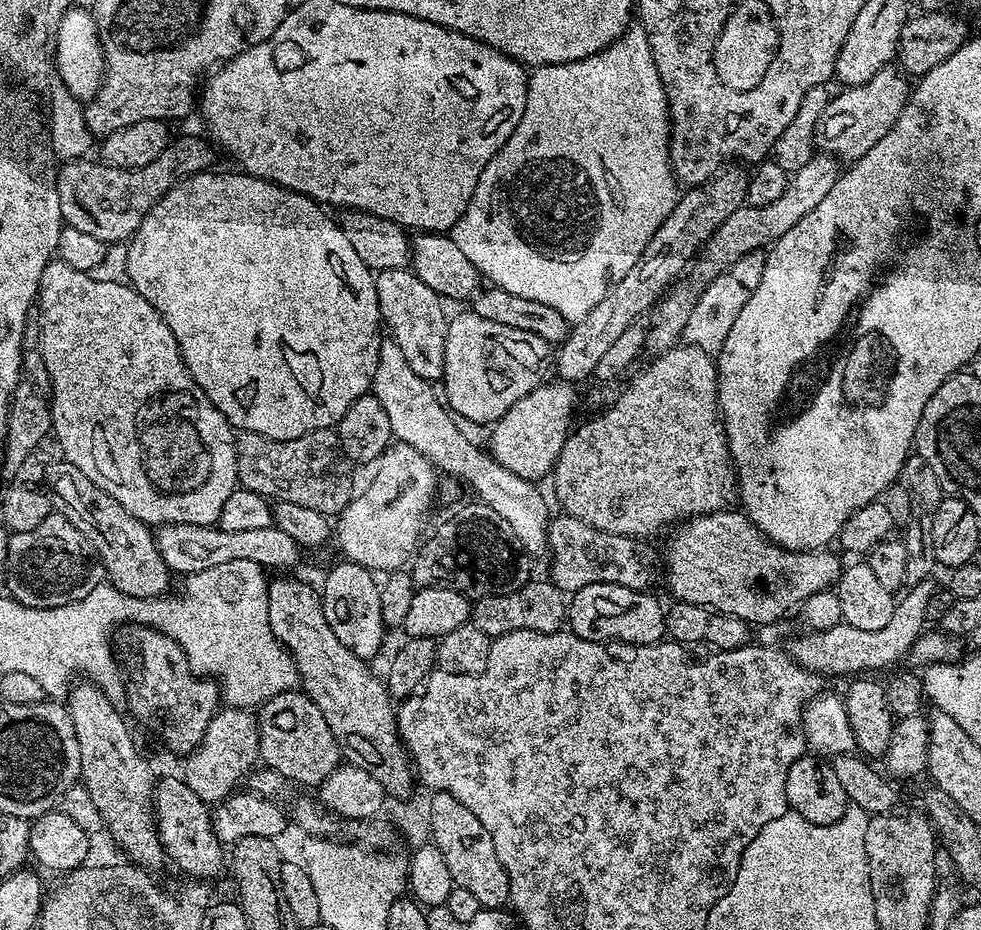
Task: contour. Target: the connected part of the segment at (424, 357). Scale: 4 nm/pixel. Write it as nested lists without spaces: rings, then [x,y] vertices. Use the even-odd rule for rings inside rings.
[[[411,267],[382,269],[375,273],[376,293],[381,321],[390,331],[391,339],[398,342],[406,362],[414,369],[418,378],[436,382],[443,377],[446,362],[446,330],[450,319],[444,313],[445,301],[422,278],[418,278]]]

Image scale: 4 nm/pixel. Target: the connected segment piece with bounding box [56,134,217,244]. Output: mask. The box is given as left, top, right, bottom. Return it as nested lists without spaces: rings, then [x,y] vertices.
[[[192,134],[188,136],[182,136],[178,139],[176,137],[169,141],[169,144],[163,148],[161,154],[158,154],[153,161],[149,163],[149,165],[144,167],[136,167],[136,168],[122,168],[122,167],[114,167],[112,164],[97,160],[98,162],[92,161],[92,158],[83,158],[81,160],[70,160],[65,161],[59,165],[57,174],[56,174],[56,185],[58,186],[58,202],[62,206],[62,218],[64,219],[65,225],[74,227],[76,230],[80,230],[81,232],[85,232],[92,236],[93,238],[98,238],[102,242],[107,244],[111,243],[121,243],[131,239],[133,233],[136,232],[138,226],[142,222],[142,218],[145,217],[146,213],[150,211],[164,196],[171,190],[178,181],[184,180],[188,176],[192,176],[196,172],[205,172],[209,171],[215,164],[213,164],[216,160],[216,152],[217,149],[215,145],[203,135],[194,136]]]

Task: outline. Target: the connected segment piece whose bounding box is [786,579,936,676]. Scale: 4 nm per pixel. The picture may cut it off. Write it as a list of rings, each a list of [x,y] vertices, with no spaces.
[[[931,579],[911,585],[897,600],[890,622],[878,631],[860,630],[843,622],[834,627],[815,629],[796,637],[786,650],[793,660],[821,676],[857,675],[860,670],[878,670],[886,668],[898,661],[902,656],[911,653],[914,642],[927,625],[926,607],[934,590],[935,583]]]

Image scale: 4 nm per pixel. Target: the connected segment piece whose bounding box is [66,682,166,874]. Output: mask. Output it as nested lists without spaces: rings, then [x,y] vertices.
[[[80,682],[69,691],[66,707],[70,718],[73,719],[74,733],[78,738],[81,748],[81,770],[79,779],[89,791],[94,805],[101,812],[106,832],[120,843],[120,848],[125,852],[127,859],[138,868],[147,868],[149,872],[159,873],[159,868],[166,864],[164,847],[156,829],[156,813],[154,811],[154,789],[158,783],[158,775],[152,769],[152,764],[144,760],[142,753],[136,749],[132,741],[132,732],[128,729],[129,721],[125,713],[119,712],[117,705],[107,696],[97,684]]]

